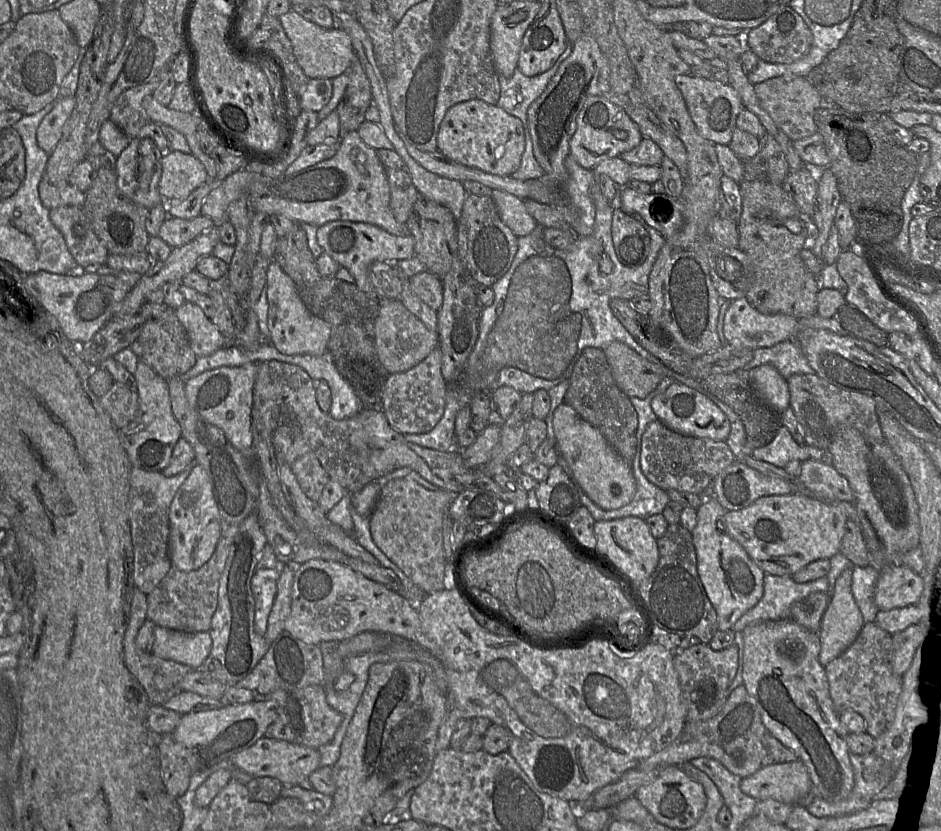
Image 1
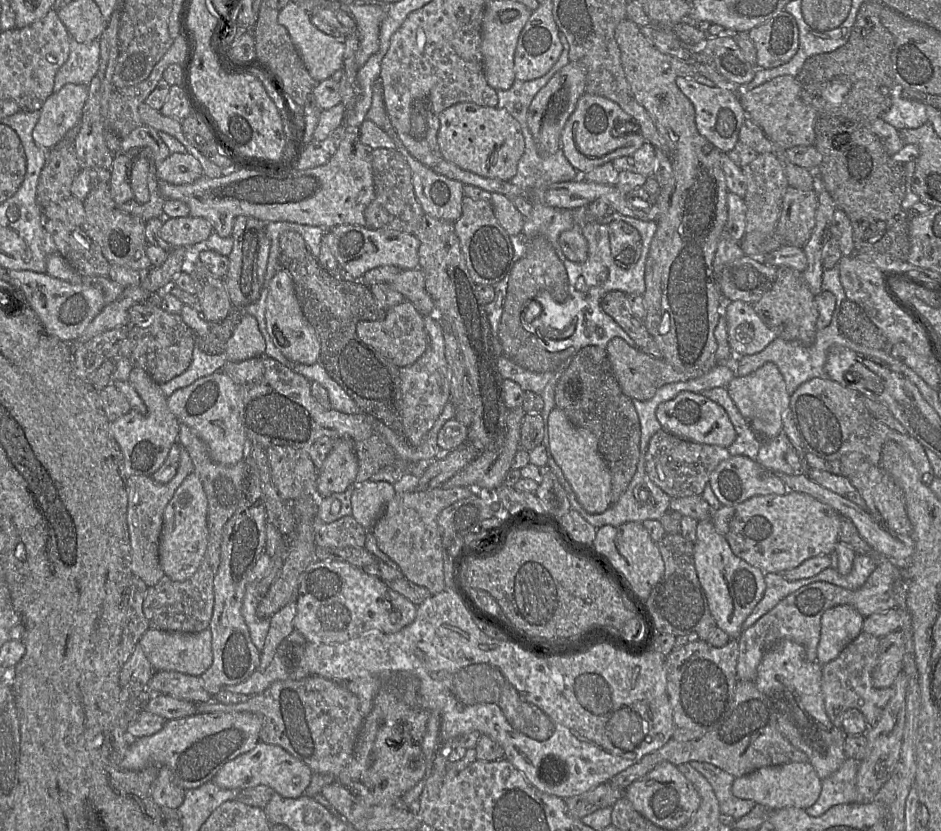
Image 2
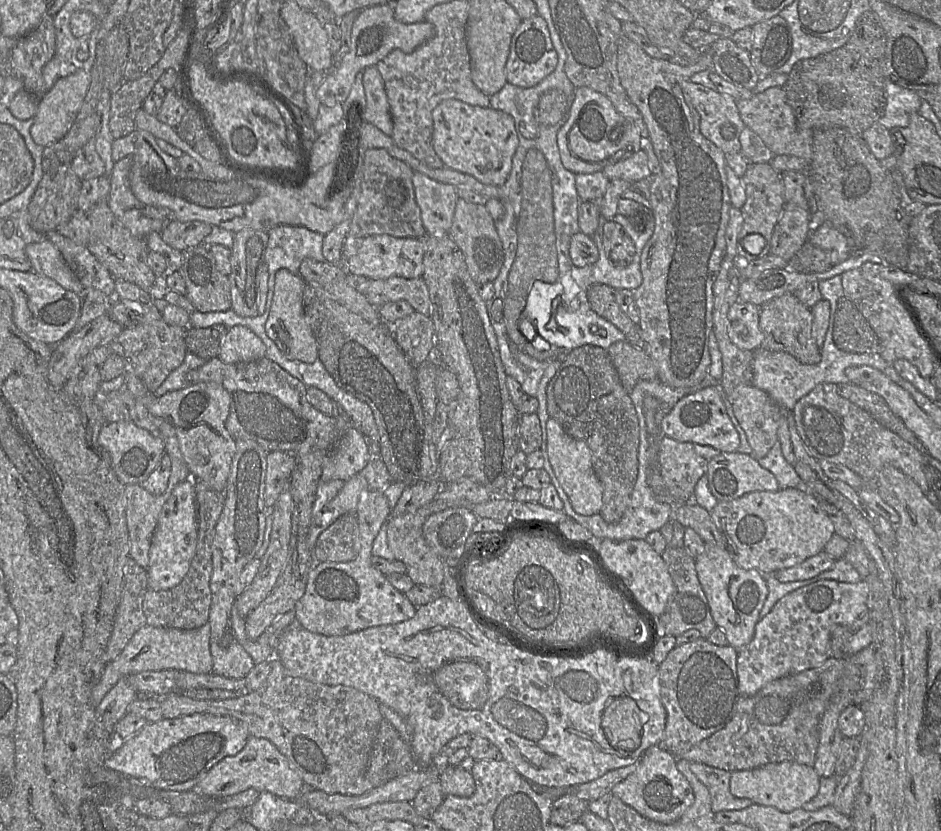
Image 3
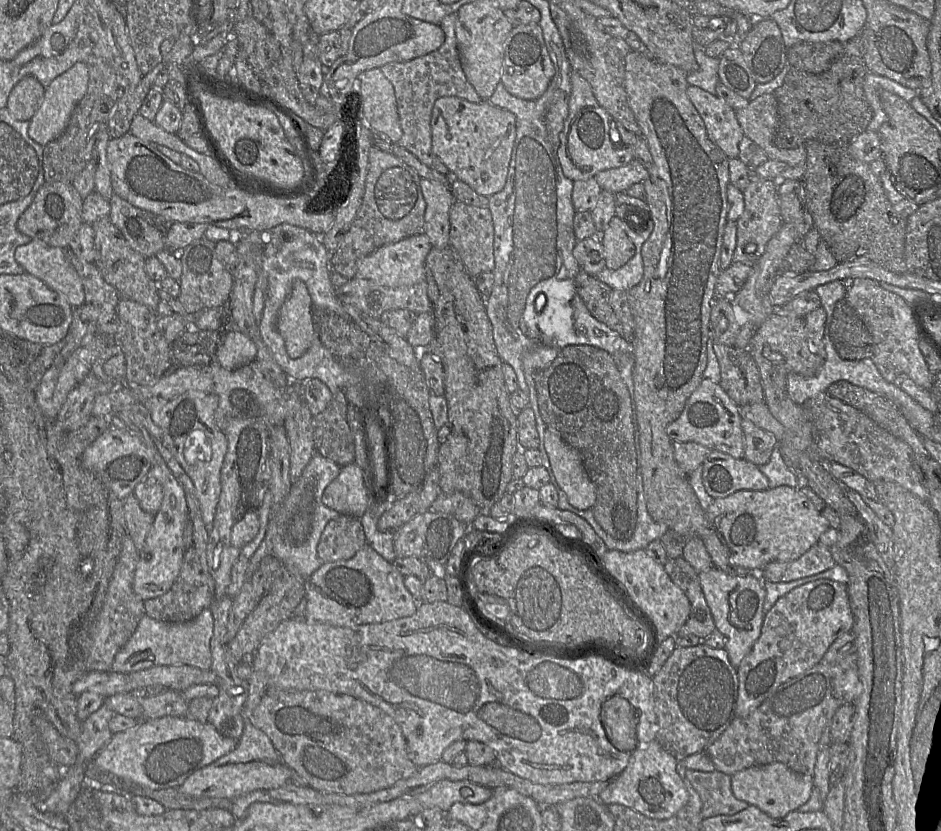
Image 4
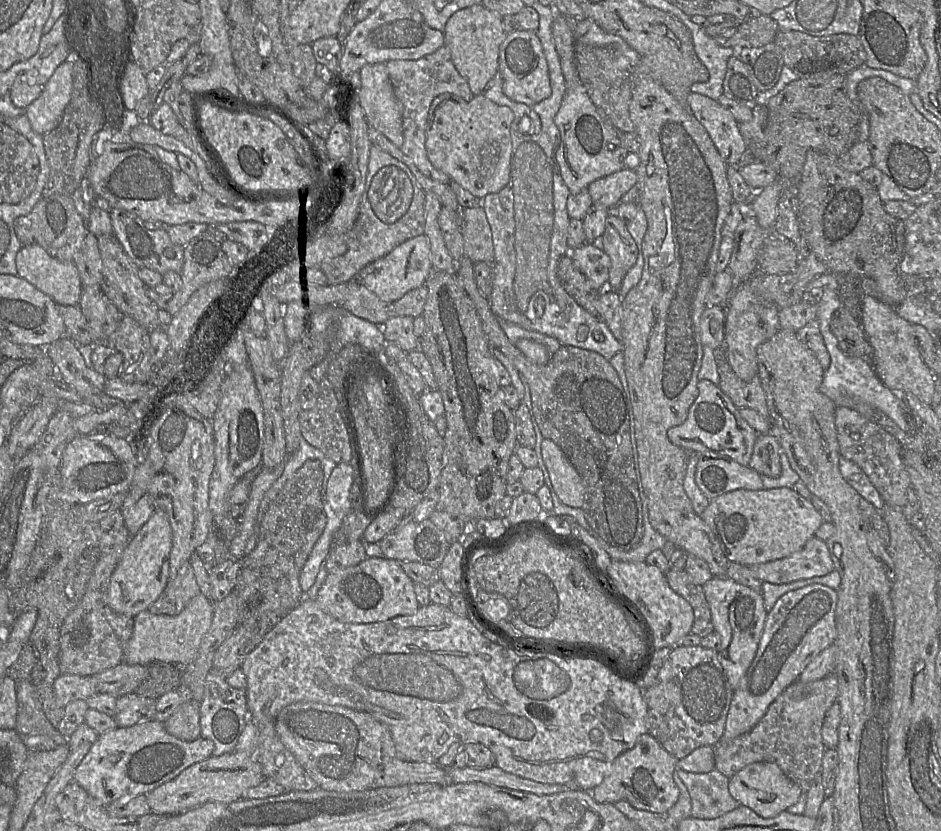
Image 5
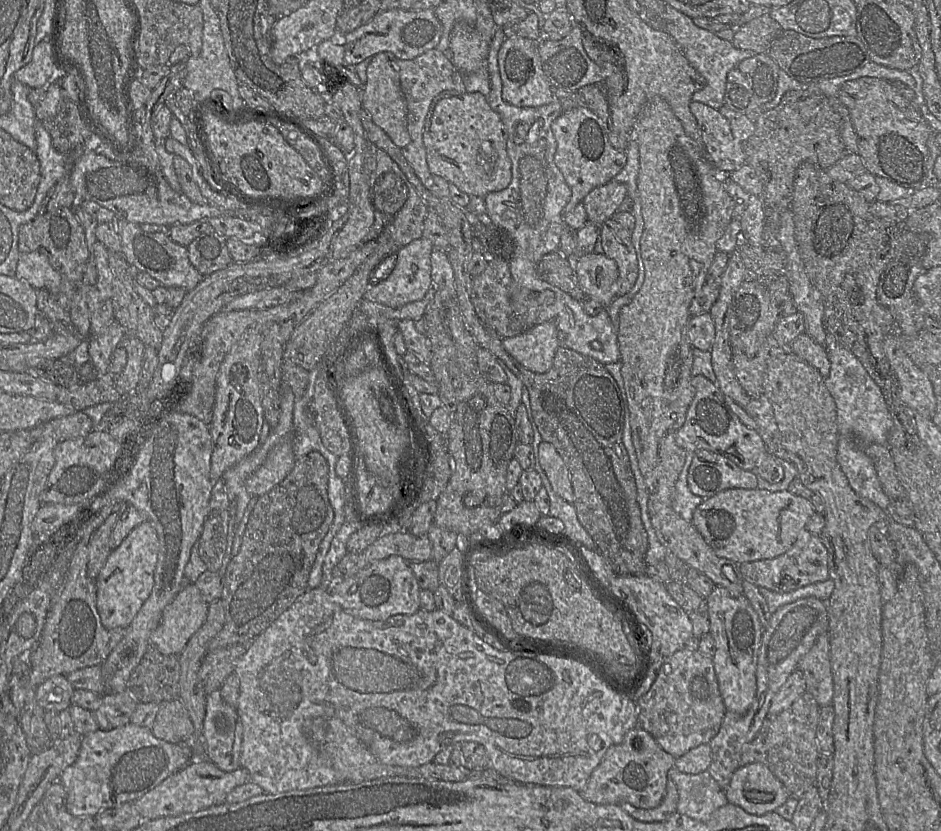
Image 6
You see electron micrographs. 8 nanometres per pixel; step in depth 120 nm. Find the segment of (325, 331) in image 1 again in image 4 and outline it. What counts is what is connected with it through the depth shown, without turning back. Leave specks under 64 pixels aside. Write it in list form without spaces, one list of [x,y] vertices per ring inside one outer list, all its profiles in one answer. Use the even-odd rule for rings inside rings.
[[[294,281],[290,295],[279,310],[277,330],[284,339],[286,351],[290,358],[300,358],[311,347],[315,333],[313,304],[307,286],[303,281]]]

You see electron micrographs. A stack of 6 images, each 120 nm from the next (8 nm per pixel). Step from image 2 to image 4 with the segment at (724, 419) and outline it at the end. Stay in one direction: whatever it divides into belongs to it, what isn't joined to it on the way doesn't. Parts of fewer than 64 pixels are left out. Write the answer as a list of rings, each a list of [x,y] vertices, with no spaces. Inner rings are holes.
[[[704,379],[688,398],[681,415],[666,428],[673,442],[696,442],[712,451],[720,451],[736,459],[744,458],[744,435],[741,427],[741,410],[722,387]]]

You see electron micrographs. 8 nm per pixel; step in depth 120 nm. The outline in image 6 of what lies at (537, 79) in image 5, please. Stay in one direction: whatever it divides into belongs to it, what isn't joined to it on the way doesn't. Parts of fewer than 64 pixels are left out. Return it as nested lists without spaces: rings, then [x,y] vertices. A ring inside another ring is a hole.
[[[506,38],[498,52],[498,67],[502,80],[502,99],[516,107],[539,107],[554,99],[549,83],[544,75],[538,41],[528,38]]]

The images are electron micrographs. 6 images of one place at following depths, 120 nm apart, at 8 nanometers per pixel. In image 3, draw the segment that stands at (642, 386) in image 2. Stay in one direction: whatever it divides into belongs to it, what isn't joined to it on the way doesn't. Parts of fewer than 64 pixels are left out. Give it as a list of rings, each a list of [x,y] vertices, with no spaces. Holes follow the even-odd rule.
[[[617,341],[609,346],[607,352],[615,367],[624,389],[630,393],[636,384],[657,378],[651,358],[628,341]]]

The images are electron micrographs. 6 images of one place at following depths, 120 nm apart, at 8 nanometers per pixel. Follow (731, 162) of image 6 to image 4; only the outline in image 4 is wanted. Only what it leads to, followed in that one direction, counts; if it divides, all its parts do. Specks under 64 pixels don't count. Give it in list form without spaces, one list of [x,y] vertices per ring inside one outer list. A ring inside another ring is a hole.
[[[689,85],[687,95],[702,117],[709,139],[729,158],[738,158],[739,143],[744,132],[737,120],[736,110],[716,94]]]

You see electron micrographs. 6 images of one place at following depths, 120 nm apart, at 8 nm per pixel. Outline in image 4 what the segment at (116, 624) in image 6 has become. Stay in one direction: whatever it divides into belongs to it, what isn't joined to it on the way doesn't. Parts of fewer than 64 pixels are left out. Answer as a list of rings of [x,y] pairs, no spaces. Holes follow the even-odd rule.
[[[119,415],[126,423],[126,430],[139,438],[150,451],[152,470],[163,486],[163,501],[155,516],[153,526],[147,535],[134,574],[133,591],[143,601],[146,601],[166,594],[180,573],[184,555],[187,550],[185,549],[184,543],[184,531],[190,520],[189,507],[183,487],[175,479],[159,454],[149,432],[139,423],[136,423],[130,415]]]

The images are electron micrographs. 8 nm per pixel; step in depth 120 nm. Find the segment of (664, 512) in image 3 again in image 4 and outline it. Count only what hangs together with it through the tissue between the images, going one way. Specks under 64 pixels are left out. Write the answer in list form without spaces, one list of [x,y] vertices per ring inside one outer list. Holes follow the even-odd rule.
[[[547,457],[543,460],[544,468],[546,468],[550,483],[556,488],[559,500],[557,508],[569,511],[584,519],[594,530],[594,532],[602,539],[609,550],[619,550],[623,552],[633,552],[639,549],[646,549],[649,543],[654,540],[660,540],[665,532],[669,529],[667,525],[658,523],[650,516],[643,488],[642,470],[639,460],[636,458],[636,485],[637,485],[637,522],[635,531],[629,540],[617,540],[606,533],[594,518],[592,508],[587,510],[578,510],[571,506],[567,500],[565,493],[556,483],[552,470],[550,468]]]

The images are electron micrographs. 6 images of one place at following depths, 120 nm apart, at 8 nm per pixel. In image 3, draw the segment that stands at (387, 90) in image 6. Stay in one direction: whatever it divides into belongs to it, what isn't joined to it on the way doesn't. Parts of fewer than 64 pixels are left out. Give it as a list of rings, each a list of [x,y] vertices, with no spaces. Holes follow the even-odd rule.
[[[377,65],[369,66],[363,70],[363,85],[366,107],[364,112],[361,112],[360,122],[372,123],[386,135],[392,137],[393,121],[390,106],[384,81]]]

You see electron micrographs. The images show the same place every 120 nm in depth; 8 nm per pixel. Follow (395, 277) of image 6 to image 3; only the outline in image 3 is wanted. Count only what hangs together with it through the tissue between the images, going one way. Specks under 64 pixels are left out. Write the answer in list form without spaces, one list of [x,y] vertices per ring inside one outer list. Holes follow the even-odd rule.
[[[388,234],[353,237],[347,235],[342,248],[342,257],[348,263],[348,273],[369,279],[387,279],[399,276],[406,279],[423,275],[423,256],[426,251],[425,237],[394,237]]]

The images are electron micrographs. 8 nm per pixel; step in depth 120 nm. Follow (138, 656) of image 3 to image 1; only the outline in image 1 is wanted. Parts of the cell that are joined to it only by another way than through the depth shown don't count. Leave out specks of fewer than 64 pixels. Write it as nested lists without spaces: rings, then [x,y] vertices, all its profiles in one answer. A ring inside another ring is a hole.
[[[155,625],[151,653],[158,658],[198,670],[201,669],[211,649],[212,638],[209,631],[185,633]]]

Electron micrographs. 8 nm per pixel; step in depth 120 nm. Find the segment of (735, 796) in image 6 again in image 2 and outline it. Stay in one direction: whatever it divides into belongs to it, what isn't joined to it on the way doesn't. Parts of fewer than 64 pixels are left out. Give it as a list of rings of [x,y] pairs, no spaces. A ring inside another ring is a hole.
[[[791,762],[761,767],[747,775],[736,777],[732,784],[732,793],[737,798],[752,800],[769,809],[807,809],[817,801],[821,788],[822,780],[809,762]]]

